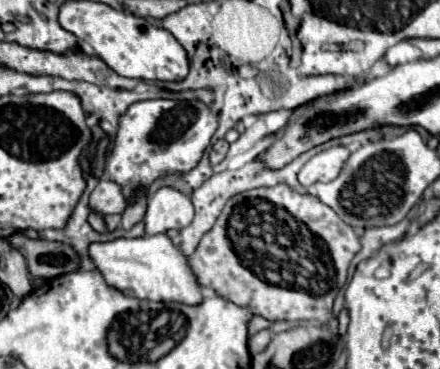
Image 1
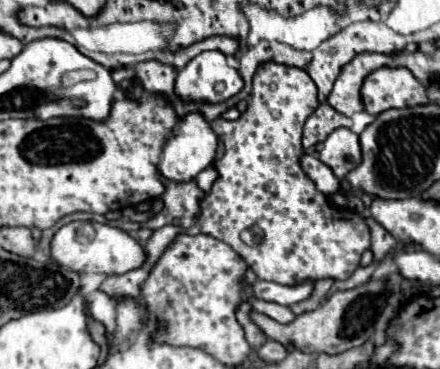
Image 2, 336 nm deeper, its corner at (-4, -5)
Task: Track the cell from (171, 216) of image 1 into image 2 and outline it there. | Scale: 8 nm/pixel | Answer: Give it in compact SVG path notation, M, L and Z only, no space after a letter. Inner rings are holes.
M191 113L177 125L177 129L165 141L161 161L159 161L159 171L169 181L187 183L187 181L195 179L201 171L205 171L209 165L213 165L213 161L217 157L215 149L217 149L217 135L211 131L209 123L201 115Z

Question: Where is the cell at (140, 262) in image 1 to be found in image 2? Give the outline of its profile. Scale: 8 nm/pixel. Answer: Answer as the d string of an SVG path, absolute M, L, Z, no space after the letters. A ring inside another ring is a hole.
M73 221L63 225L51 241L51 257L59 265L75 273L103 273L103 275L123 275L127 271L139 269L143 265L143 245L129 233L103 225L97 221Z

